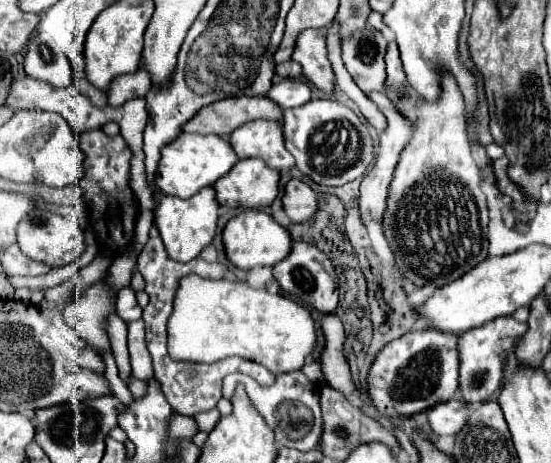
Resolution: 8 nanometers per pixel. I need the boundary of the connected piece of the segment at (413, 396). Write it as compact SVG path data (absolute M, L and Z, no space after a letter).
M425 329L409 331L403 337L391 341L371 365L367 387L373 405L389 417L409 417L449 401L459 389L457 335Z

